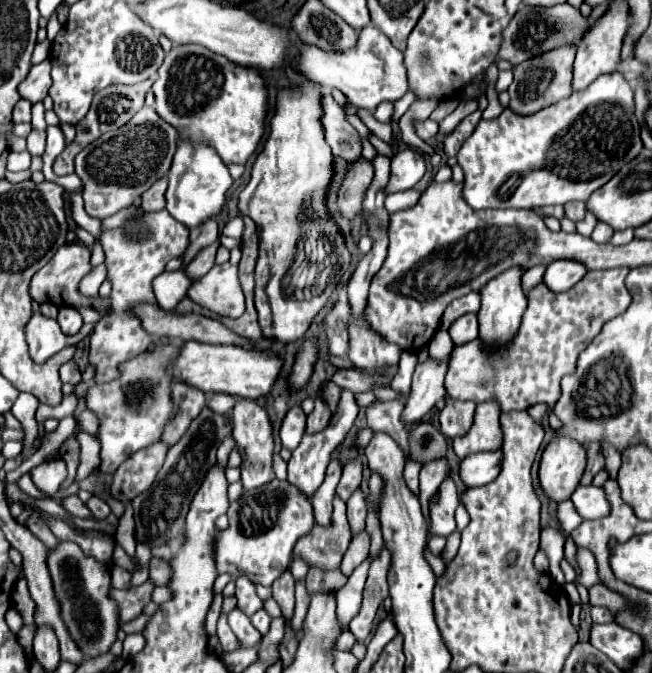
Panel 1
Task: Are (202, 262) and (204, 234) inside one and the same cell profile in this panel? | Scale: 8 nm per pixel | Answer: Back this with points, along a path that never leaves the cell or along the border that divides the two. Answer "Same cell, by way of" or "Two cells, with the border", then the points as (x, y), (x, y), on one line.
Two cells, with the border (183, 267), (186, 267), (202, 248), (209, 246), (212, 242), (219, 239)

